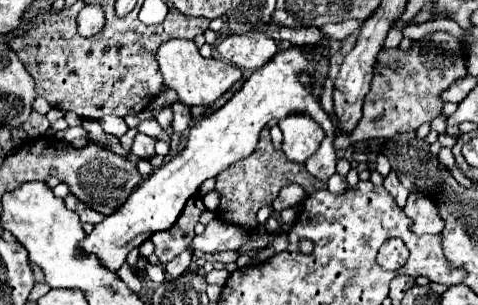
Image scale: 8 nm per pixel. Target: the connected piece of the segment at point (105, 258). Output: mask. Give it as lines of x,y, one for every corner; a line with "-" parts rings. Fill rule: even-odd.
323,39
315,49
309,49
309,51
289,47
287,51
279,51
259,71
253,71
253,75
243,83
243,87
219,111
195,121
195,125
189,129
185,149
179,151
173,159
169,159
163,167
155,169
147,179
143,179
143,183
129,195
129,199
121,205
121,209
117,209
117,213
97,223
95,229
83,241
79,241
79,251
85,255
97,255
101,265
105,265
105,269
115,273
125,263
131,249
139,247
153,233
167,231
173,227
187,199
191,199
197,193
197,189
201,187
205,179
217,177
235,161
251,155
257,147
259,131
271,119
283,119
291,113
307,113
323,127
325,141
321,141
317,153
309,157
305,167
317,179
327,183
327,179
335,173
335,165
337,165
337,155
333,149
335,125
331,123
329,115
323,111
319,103
321,87
315,83
313,93
309,93
299,83
299,73
301,71
311,73
313,81
323,79
329,71
329,57
339,47
341,47
341,41
327,41
327,39

